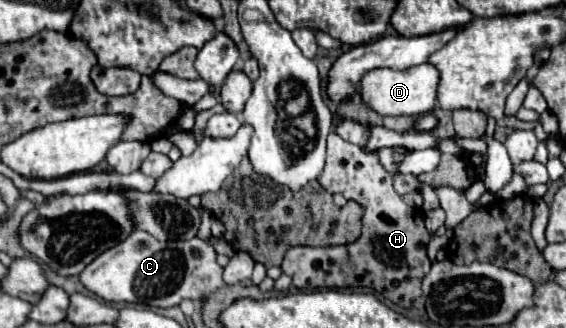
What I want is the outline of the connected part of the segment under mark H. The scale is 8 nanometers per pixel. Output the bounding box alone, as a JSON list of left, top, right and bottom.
[282,132,430,308]

